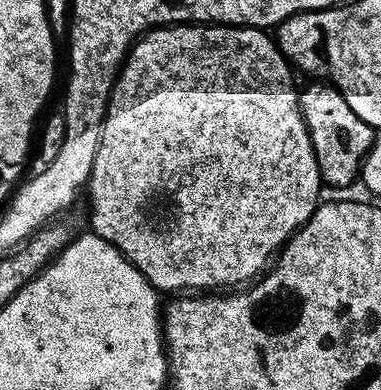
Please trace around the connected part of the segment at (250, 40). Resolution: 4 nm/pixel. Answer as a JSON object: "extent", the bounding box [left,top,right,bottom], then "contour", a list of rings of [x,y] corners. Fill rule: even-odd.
{"extent":[88,23,323,295],"contour":[[[217,23],[164,25],[161,29],[149,29],[148,32],[143,33],[142,36],[131,45],[130,52],[126,54],[126,59],[122,62],[122,67],[118,71],[118,77],[114,81],[114,89],[110,92],[110,102],[106,108],[106,118],[104,119],[104,127],[100,135],[100,147],[96,151],[96,159],[92,163],[92,171],[90,172],[90,179],[88,182],[88,194],[90,193],[89,228],[100,239],[104,239],[108,244],[113,245],[115,249],[119,249],[119,251],[125,255],[126,260],[131,261],[135,267],[154,284],[155,289],[161,291],[163,294],[174,293],[170,295],[182,295],[187,291],[230,291],[235,287],[242,287],[247,283],[253,282],[255,278],[271,264],[272,258],[281,250],[282,246],[289,241],[290,236],[292,236],[299,227],[306,224],[306,220],[314,214],[315,209],[317,209],[320,204],[319,193],[323,188],[322,176],[318,170],[316,155],[312,151],[310,132],[308,131],[306,120],[302,114],[302,108],[298,102],[299,90],[297,88],[294,89],[293,75],[295,76],[295,74],[292,72],[292,66],[290,62],[287,61],[286,56],[279,51],[275,38],[271,36],[271,34],[269,37],[266,33],[269,32],[263,31],[258,27],[219,25]]]}

